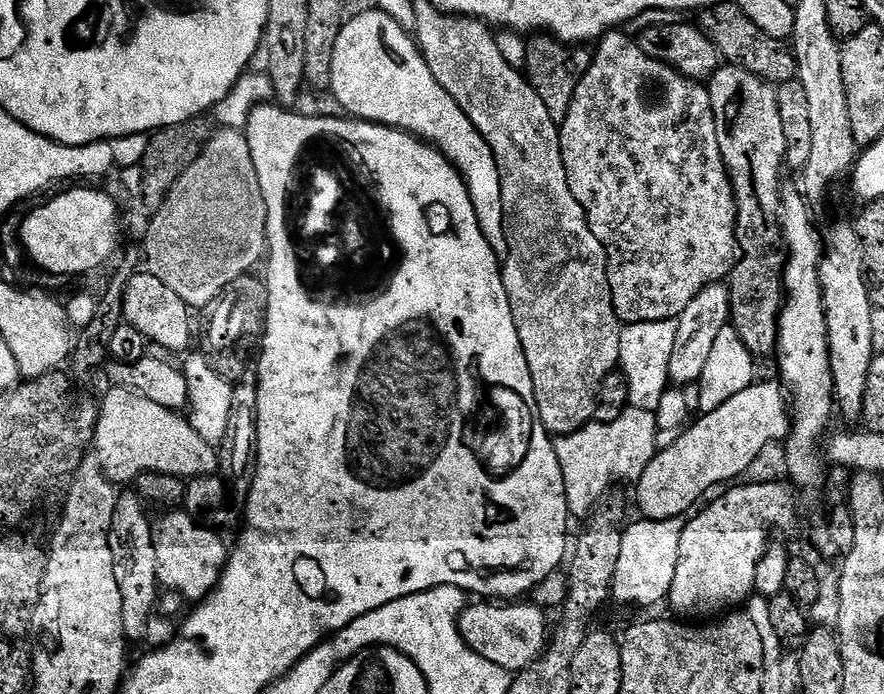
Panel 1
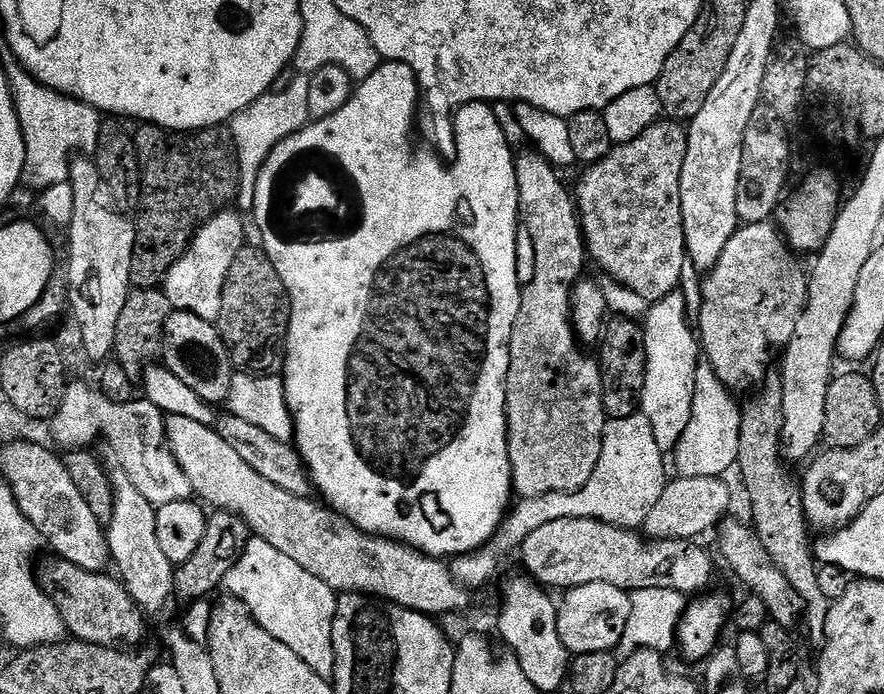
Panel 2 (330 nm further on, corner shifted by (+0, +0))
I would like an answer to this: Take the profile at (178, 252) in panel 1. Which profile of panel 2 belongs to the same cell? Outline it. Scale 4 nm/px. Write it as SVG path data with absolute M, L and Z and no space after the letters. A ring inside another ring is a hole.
M220 216L219 220L214 220L200 233L199 240L193 245L193 252L174 262L164 278L162 290L175 311L189 312L203 320L217 320L222 310L222 290L226 274L230 274L230 266L234 258L238 258L236 249L242 250L246 246L245 228L245 218L236 220L235 216Z

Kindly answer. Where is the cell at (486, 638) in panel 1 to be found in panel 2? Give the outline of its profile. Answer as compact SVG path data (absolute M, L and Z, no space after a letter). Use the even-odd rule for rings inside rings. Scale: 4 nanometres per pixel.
M590 582L586 586L567 589L564 601L558 604L558 638L573 657L587 652L612 652L626 634L626 622L630 622L631 595L618 586L606 586L606 582Z

